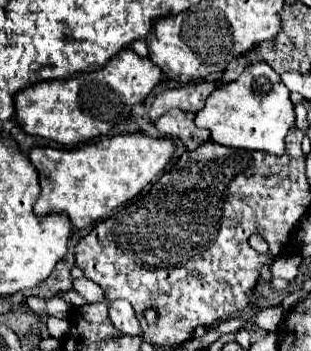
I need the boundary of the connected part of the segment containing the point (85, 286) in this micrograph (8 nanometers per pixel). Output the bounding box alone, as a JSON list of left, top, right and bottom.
[74,277,104,303]

